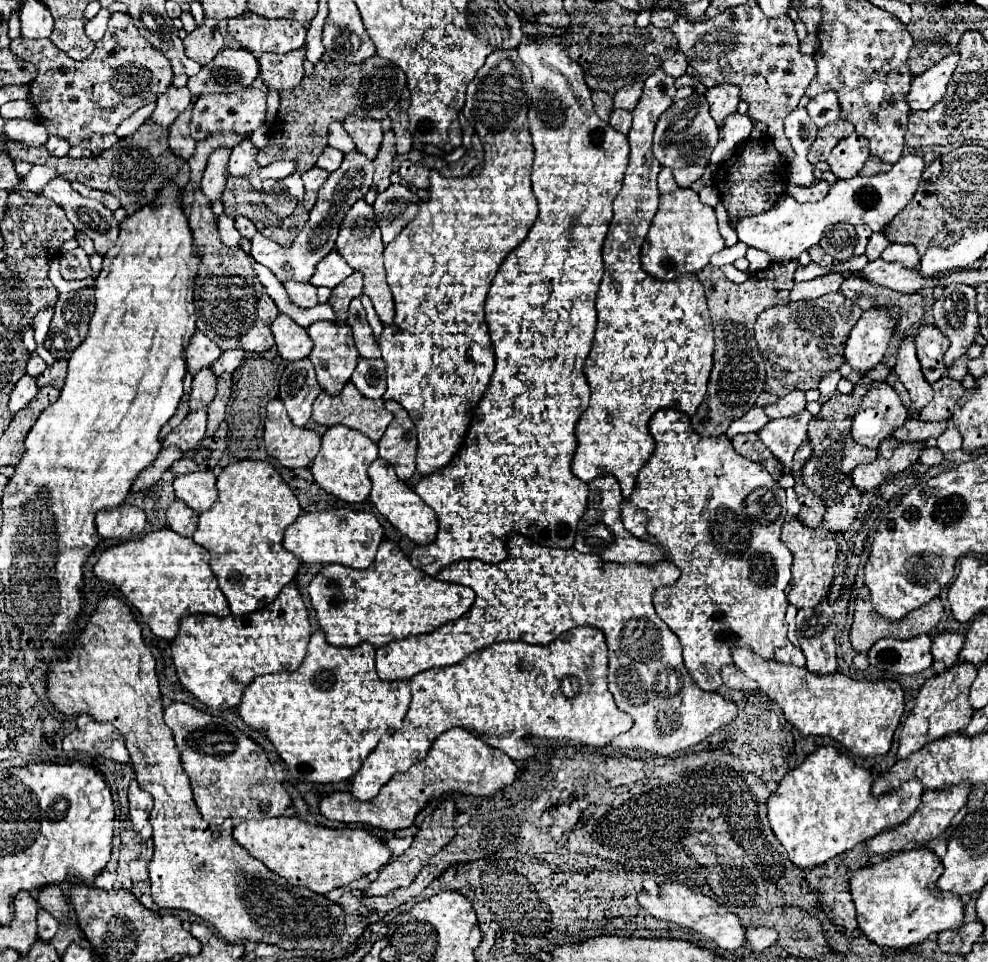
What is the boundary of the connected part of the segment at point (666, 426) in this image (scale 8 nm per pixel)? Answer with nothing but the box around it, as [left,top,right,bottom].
[621,410,791,692]

